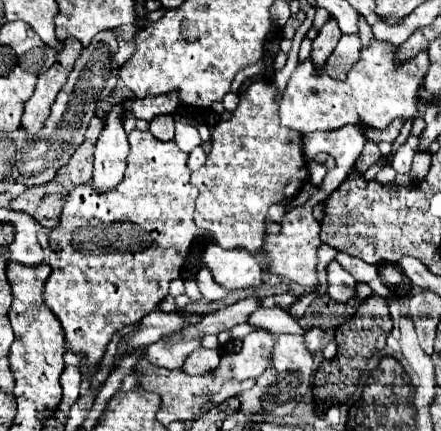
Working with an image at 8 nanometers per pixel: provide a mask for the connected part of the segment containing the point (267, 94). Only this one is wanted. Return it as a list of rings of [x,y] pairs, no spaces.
[[[252,81],[240,95],[240,103],[228,121],[220,121],[212,131],[212,151],[206,163],[192,173],[192,183],[198,187],[200,195],[196,199],[194,221],[200,229],[214,235],[214,241],[222,247],[246,247],[252,253],[264,243],[264,219],[272,203],[288,203],[298,195],[300,187],[308,181],[306,157],[302,151],[302,135],[280,125],[278,105],[282,93],[274,83]]]

